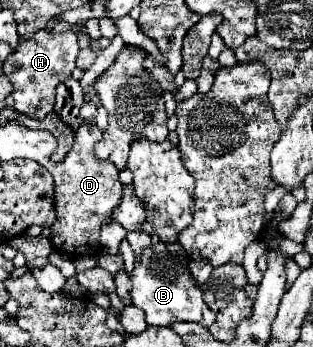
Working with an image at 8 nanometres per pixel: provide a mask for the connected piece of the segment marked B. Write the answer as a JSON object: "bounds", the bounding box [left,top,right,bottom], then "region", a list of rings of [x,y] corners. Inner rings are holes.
{"bounds":[130,241,214,327],"region":[[[158,241],[156,245],[146,247],[134,261],[134,271],[130,275],[132,305],[140,307],[146,313],[146,323],[154,327],[168,327],[176,321],[194,321],[204,327],[212,325],[214,313],[202,299],[200,287],[194,283],[190,273],[190,259],[182,245]]]}

